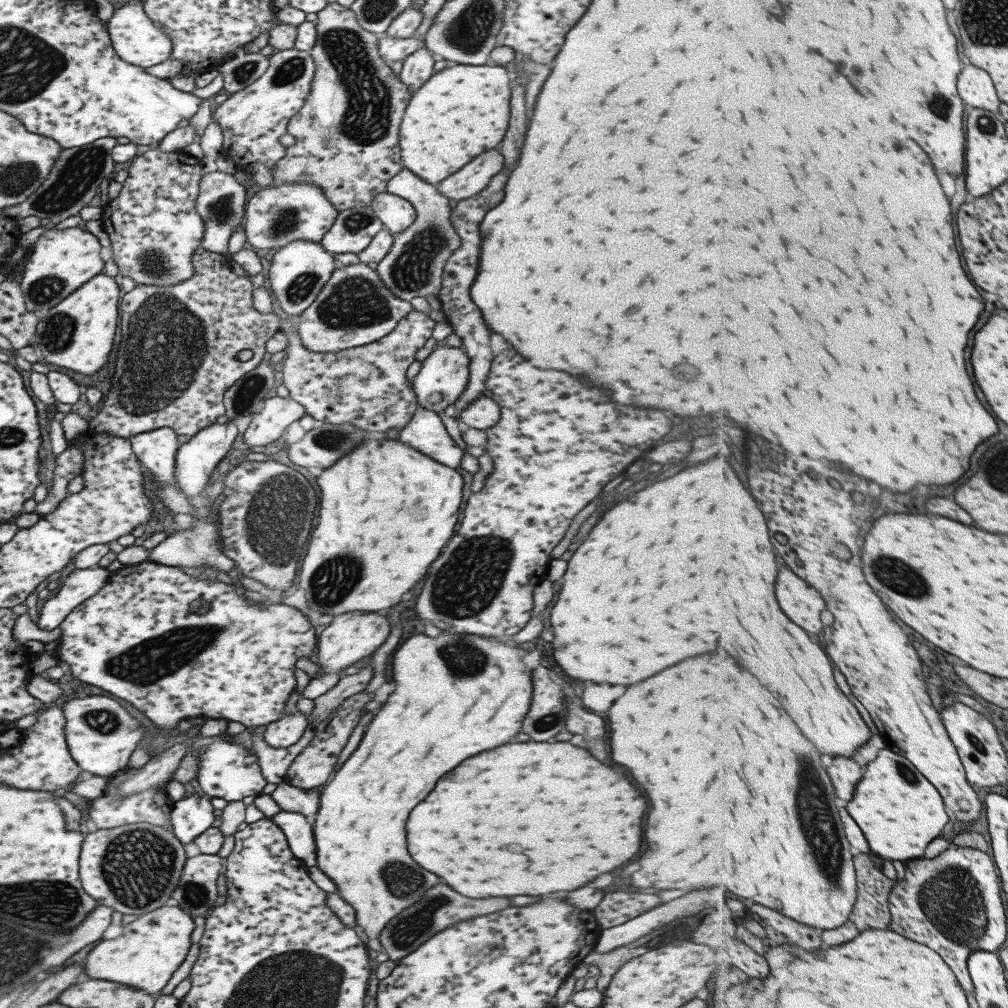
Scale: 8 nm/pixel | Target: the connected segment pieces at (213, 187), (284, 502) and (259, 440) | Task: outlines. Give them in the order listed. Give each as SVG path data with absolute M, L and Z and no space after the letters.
M210 172L202 176L196 200L196 212L204 220L204 239L201 247L216 254L228 254L228 240L232 232L242 225L245 217L246 196L248 192L232 174L226 172Z
M274 460L268 462L244 462L236 470L226 472L224 478L224 500L220 502L220 540L223 552L234 560L240 577L251 578L262 582L266 591L287 590L296 578L296 569L300 556L304 554L304 546L310 538L314 512L318 506L318 496L312 484L296 470L278 464Z
M268 397L252 414L250 424L243 431L243 440L250 446L266 446L268 442L284 438L288 426L304 415L305 408L292 397Z

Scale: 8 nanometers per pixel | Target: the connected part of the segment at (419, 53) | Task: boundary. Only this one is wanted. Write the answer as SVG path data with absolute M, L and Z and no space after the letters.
M420 47L404 59L399 78L410 88L420 88L432 74L437 57L426 47Z

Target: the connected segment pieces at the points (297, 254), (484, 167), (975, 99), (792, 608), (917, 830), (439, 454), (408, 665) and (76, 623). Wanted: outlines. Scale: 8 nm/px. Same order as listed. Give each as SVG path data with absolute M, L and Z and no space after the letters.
M296 240L277 250L269 270L270 290L278 298L280 308L290 316L303 313L336 270L334 254L326 251L320 242Z
M488 150L478 158L474 158L472 162L468 162L468 166L464 166L456 174L451 174L439 182L436 189L449 200L464 201L470 196L478 195L478 192L490 182L490 178L498 174L502 168L504 168L504 156L500 154L500 150Z
M966 64L958 83L961 95L967 104L1001 113L1004 102L995 85L993 76L974 64Z
M786 566L778 578L778 598L786 614L800 626L806 626L810 632L824 631L822 612L828 608L824 596Z
M890 747L882 750L878 760L870 764L848 810L864 828L876 854L905 864L912 858L922 858L926 848L942 836L950 822L940 790L909 758L892 752Z
M418 406L410 422L400 429L398 440L406 446L426 454L444 466L456 468L460 466L464 450L456 445L450 434L446 431L438 413Z
M444 630L435 638L425 633L419 633L408 638L394 654L394 660L392 660L392 670L394 671L392 680L394 680L394 684L396 685L392 696L388 698L388 702L384 704L384 708L380 712L374 712L374 718L366 726L358 747L342 764L342 767L332 774L330 780L324 784L324 789L321 790L318 812L312 820L313 835L315 836L317 848L316 865L330 880L334 881L334 884L337 886L337 893L342 899L354 907L356 923L358 926L364 928L364 932L368 936L367 946L382 957L383 948L378 938L380 938L380 932L384 930L384 926L394 916L398 916L402 910L406 910L408 906L412 906L418 900L422 900L422 896L428 892L428 888L432 888L432 886L436 886L436 884L442 882L436 874L430 874L428 870L422 870L410 858L408 848L406 848L406 820L408 820L408 814L412 812L412 808L420 800L424 800L430 794L430 790L436 786L438 778L444 776L448 770L456 768L462 760L466 760L466 758L470 758L470 756L474 756L474 754L478 754L482 750L490 750L490 748L496 748L496 746L502 746L502 744L510 742L512 736L520 732L520 726L522 726L522 720L524 720L524 716L528 712L530 696L532 696L530 672L526 672L526 666L522 664L522 657L528 652L530 651L516 647L514 644L510 646L505 639L484 638L484 636L475 636L474 634L456 634L456 632L448 632L448 630Z
M147 561L142 562L142 564L126 565L122 570L111 574L107 584L100 591L81 602L60 623L59 628L62 630L62 635L59 638L60 645L58 645L56 657L62 665L70 665L72 676L77 681L107 690L110 694L118 696L118 698L126 698L126 702L130 702L136 710L140 710L146 718L150 718L156 724L156 728L158 728L158 734L154 737L152 748L158 748L158 746L162 748L170 740L170 732L176 726L184 725L188 718L221 718L232 722L240 722L240 724L244 724L246 727L267 725L282 716L288 697L296 690L295 664L298 658L302 656L310 658L314 647L317 646L316 630L314 630L314 626L308 620L308 616L292 606L281 603L268 606L267 602L256 602L254 605L250 605L248 601L250 600L235 585L190 578L181 569L178 569L176 565L158 565L157 563Z

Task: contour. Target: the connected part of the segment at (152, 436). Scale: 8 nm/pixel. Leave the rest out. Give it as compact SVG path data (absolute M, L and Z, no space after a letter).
M168 427L158 428L150 432L144 432L133 437L128 438L131 442L131 448L138 460L144 464L146 472L150 474L150 488L152 488L152 494L156 500L160 500L166 508L174 513L178 514L192 514L194 509L190 500L183 494L180 495L180 491L176 488L176 480L174 479L176 468L175 458L178 450L178 443L182 441L174 430Z

